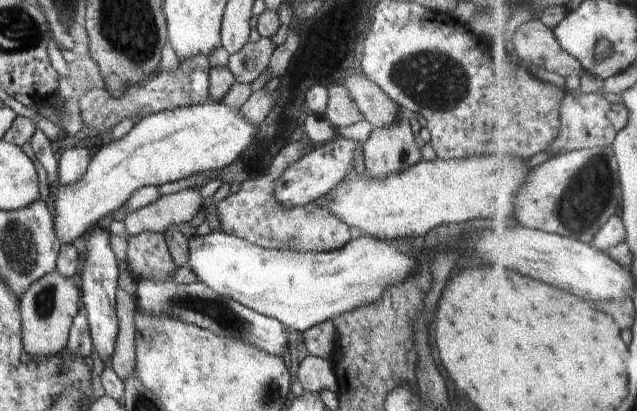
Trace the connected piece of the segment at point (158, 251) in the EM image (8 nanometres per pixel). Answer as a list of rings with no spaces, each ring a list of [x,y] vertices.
[[[141,232],[136,236],[128,236],[127,266],[139,281],[169,279],[177,269],[166,245],[165,235],[157,232]]]

